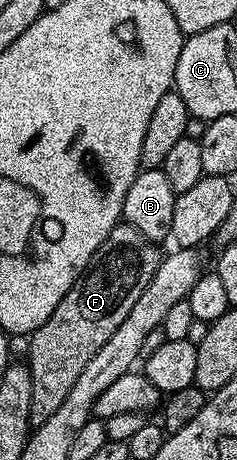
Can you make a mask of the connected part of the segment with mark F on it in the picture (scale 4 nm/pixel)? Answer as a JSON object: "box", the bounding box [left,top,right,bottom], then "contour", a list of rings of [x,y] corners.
{"box":[26,222,162,425],"contour":[[[123,222],[113,226],[102,246],[98,246],[90,258],[84,273],[76,279],[62,302],[58,302],[54,314],[42,322],[38,331],[31,333],[26,363],[32,379],[30,418],[33,425],[46,422],[46,418],[51,418],[62,407],[66,394],[70,394],[82,370],[86,370],[86,362],[102,350],[110,334],[122,326],[142,290],[150,286],[150,278],[154,278],[154,270],[158,270],[162,259],[162,252],[156,248],[159,247],[134,230],[134,226]]]}

